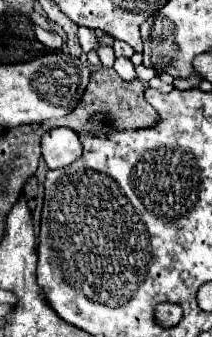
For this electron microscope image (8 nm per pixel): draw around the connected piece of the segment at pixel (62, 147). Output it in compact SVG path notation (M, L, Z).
M66 126L52 128L42 136L42 158L50 170L66 168L82 156L82 146L74 130Z

